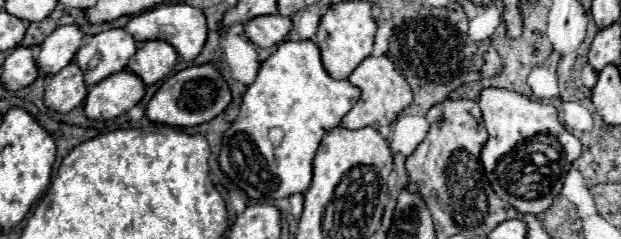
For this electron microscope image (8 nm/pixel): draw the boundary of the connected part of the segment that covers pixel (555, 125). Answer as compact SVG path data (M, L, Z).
M498 87L482 89L478 97L478 105L482 109L482 121L488 131L488 139L480 153L484 171L496 171L496 163L500 163L500 159L504 159L504 155L508 155L508 151L512 151L516 143L520 143L520 139L532 139L532 135L556 135L556 139L560 139L560 151L564 151L564 163L572 163L574 159L580 157L582 143L578 141L578 137L568 133L566 127L560 123L554 105L534 101L522 93L510 89L498 89Z

